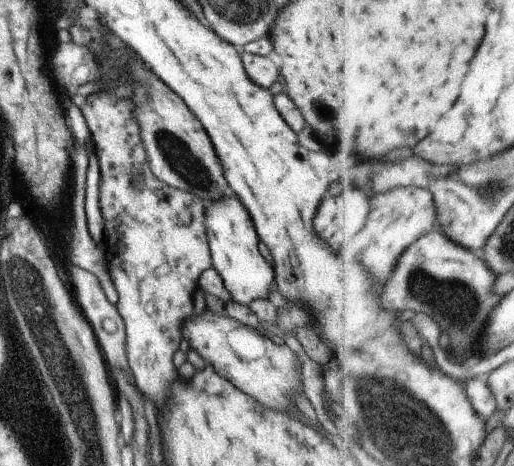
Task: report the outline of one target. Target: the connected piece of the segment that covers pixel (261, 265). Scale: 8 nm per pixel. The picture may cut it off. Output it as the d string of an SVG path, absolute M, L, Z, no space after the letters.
M223 196L219 200L213 200L213 204L206 204L205 230L207 230L212 267L221 275L232 300L248 307L254 300L269 300L269 292L275 284L274 265L267 264L267 260L261 256L260 238L255 223L249 216L247 208L241 204L241 200L233 196L231 198Z

